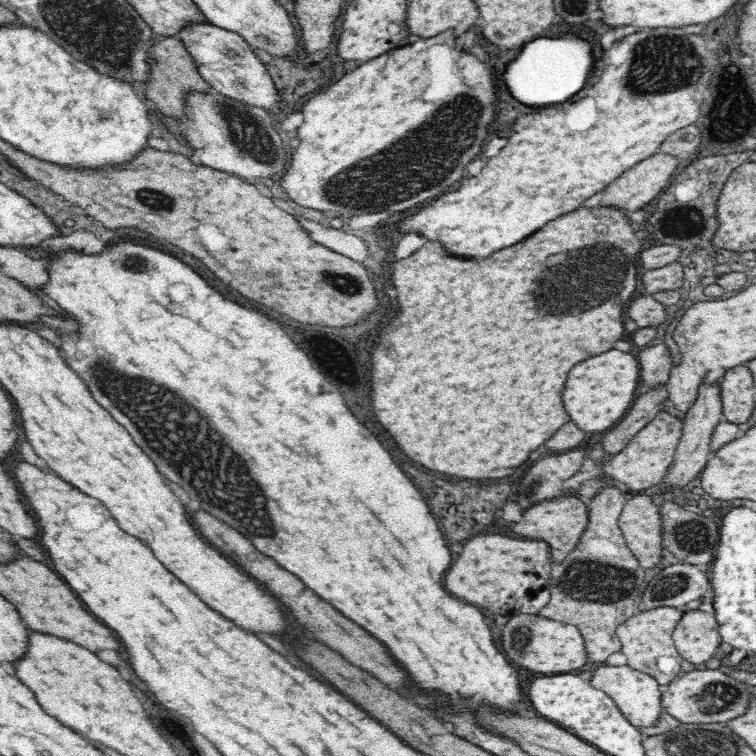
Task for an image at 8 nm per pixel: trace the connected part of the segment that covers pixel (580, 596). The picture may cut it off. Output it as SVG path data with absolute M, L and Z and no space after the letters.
M606 485L586 504L588 509L587 527L578 544L568 553L568 556L561 563L554 564L554 570L551 570L551 584L556 584L558 588L552 588L548 604L540 609L538 614L540 617L553 621L572 623L577 626L584 639L587 658L591 662L605 661L608 656L620 651L618 626L626 622L630 616L641 612L638 602L640 592L644 592L644 586L646 586L644 584L644 568L639 565L636 557L625 545L624 535L618 526L626 501L618 488Z

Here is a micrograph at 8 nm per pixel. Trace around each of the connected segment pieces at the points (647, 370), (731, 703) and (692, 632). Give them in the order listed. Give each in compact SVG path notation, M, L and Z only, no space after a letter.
M664 342L658 346L647 346L639 352L638 360L640 360L640 380L648 390L668 383L674 365Z
M698 669L684 674L682 678L677 677L668 684L668 690L661 694L661 707L664 712L686 724L726 724L748 710L752 688L754 687L722 674L719 669Z
M683 609L682 618L678 621L673 632L673 641L681 657L692 664L702 664L708 662L712 657L719 657L721 638L718 627L718 621L711 612Z

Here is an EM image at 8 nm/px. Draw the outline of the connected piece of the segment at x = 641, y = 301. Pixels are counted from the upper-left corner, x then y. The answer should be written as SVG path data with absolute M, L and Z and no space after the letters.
M636 295L632 302L628 302L629 324L633 328L658 327L666 318L666 306L656 301L652 295Z

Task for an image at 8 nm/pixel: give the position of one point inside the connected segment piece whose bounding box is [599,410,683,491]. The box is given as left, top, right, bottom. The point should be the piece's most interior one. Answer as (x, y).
(644, 462)

